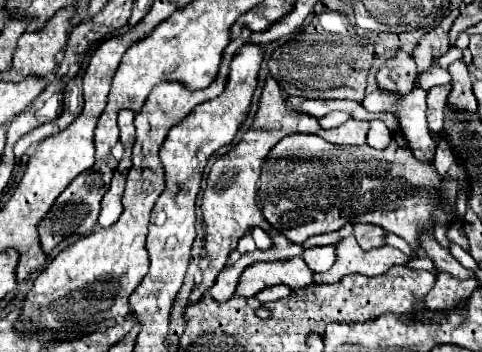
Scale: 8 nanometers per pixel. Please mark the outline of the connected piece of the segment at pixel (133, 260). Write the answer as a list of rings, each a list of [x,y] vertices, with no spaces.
[[[242,27],[240,35],[228,43],[228,49],[224,51],[224,61],[220,63],[220,73],[208,89],[188,91],[184,85],[170,81],[160,83],[156,85],[156,89],[152,89],[144,107],[136,113],[134,119],[136,143],[132,149],[132,169],[128,171],[126,191],[122,197],[124,211],[112,227],[108,229],[96,227],[90,235],[80,237],[74,245],[62,249],[52,259],[52,263],[38,275],[32,291],[26,295],[28,299],[24,301],[24,311],[22,311],[22,319],[30,319],[32,329],[74,327],[76,335],[84,335],[104,319],[126,317],[130,313],[128,297],[140,285],[150,265],[146,251],[150,213],[156,199],[164,191],[164,167],[158,157],[158,151],[168,131],[174,125],[178,125],[190,113],[190,109],[194,109],[202,101],[214,99],[216,95],[220,95],[220,91],[224,91],[230,73],[230,61],[234,59],[236,51],[250,39],[250,33],[252,31],[248,27]]]

